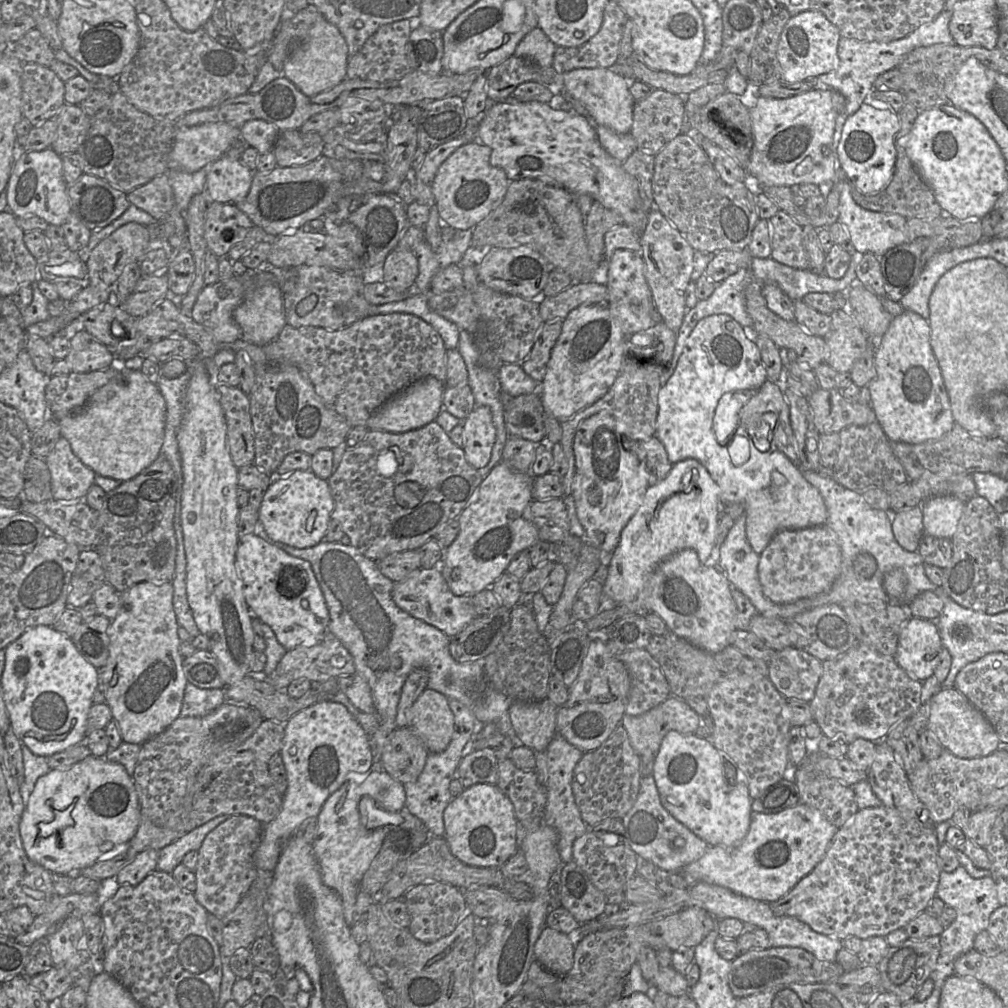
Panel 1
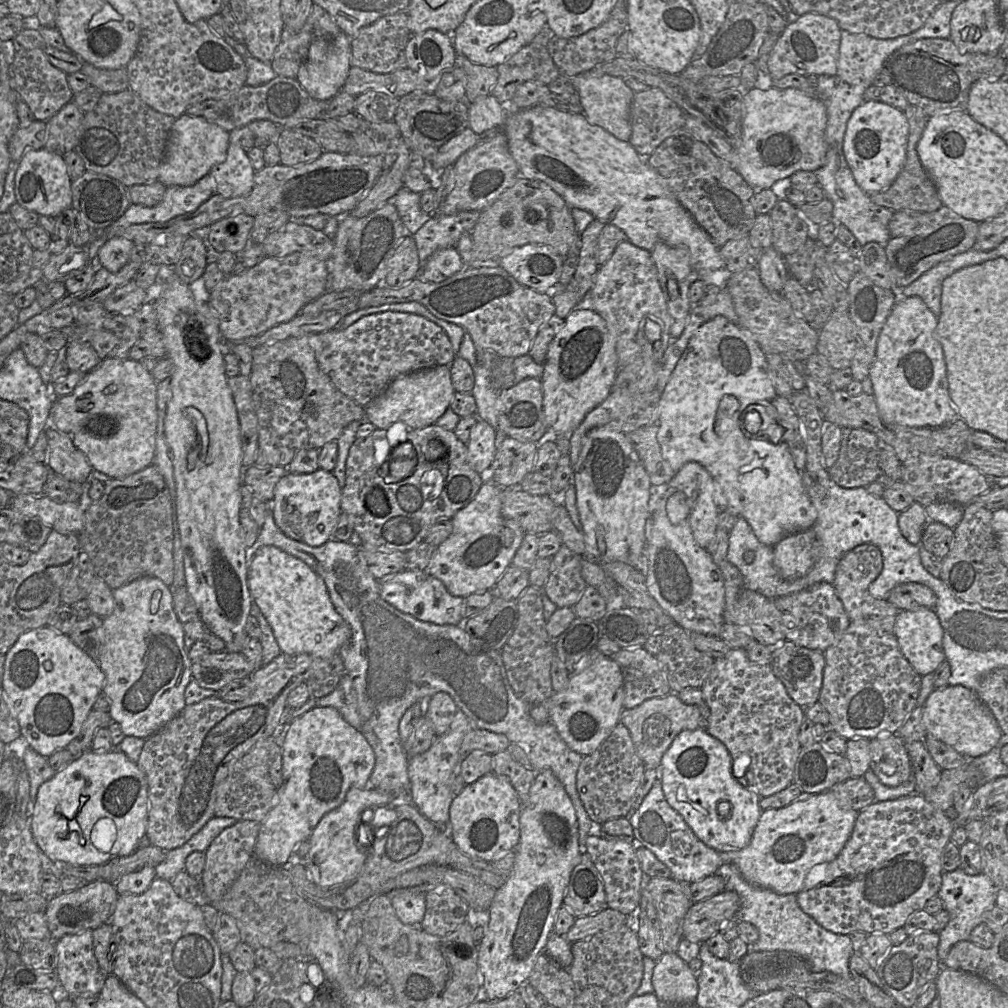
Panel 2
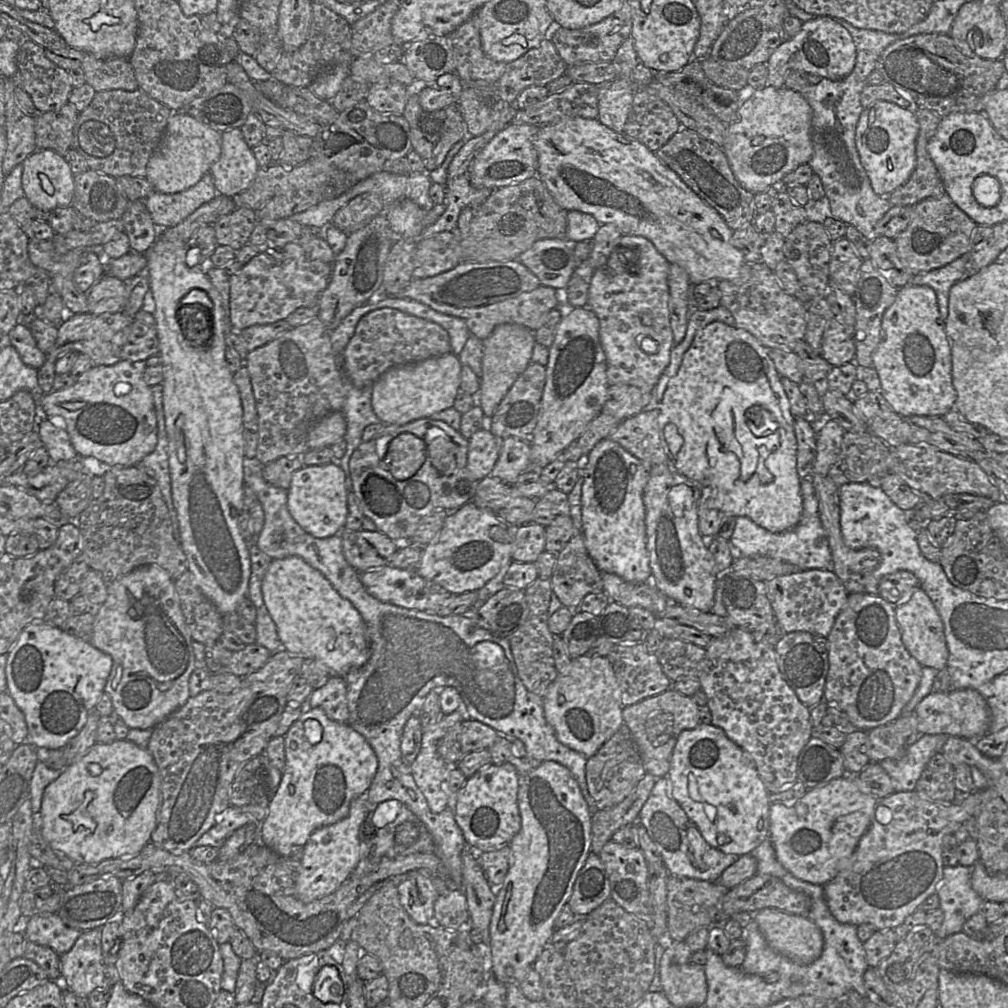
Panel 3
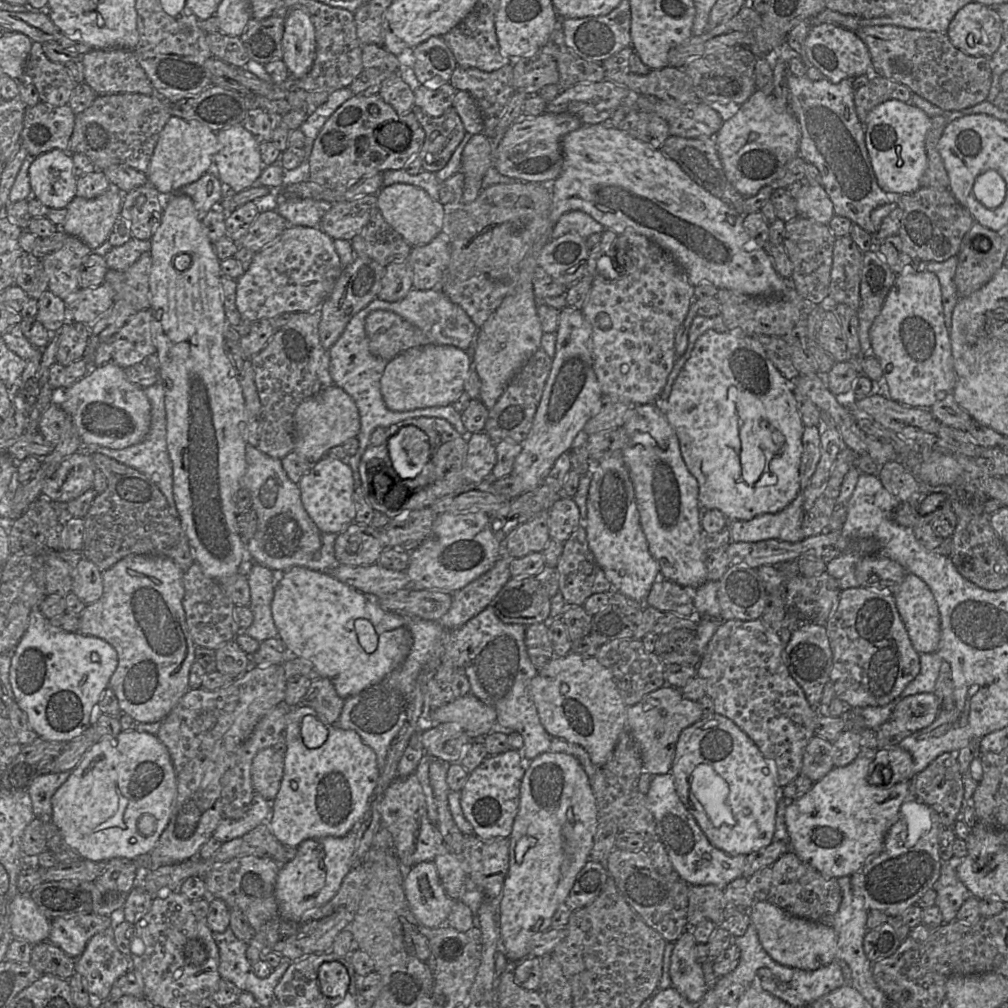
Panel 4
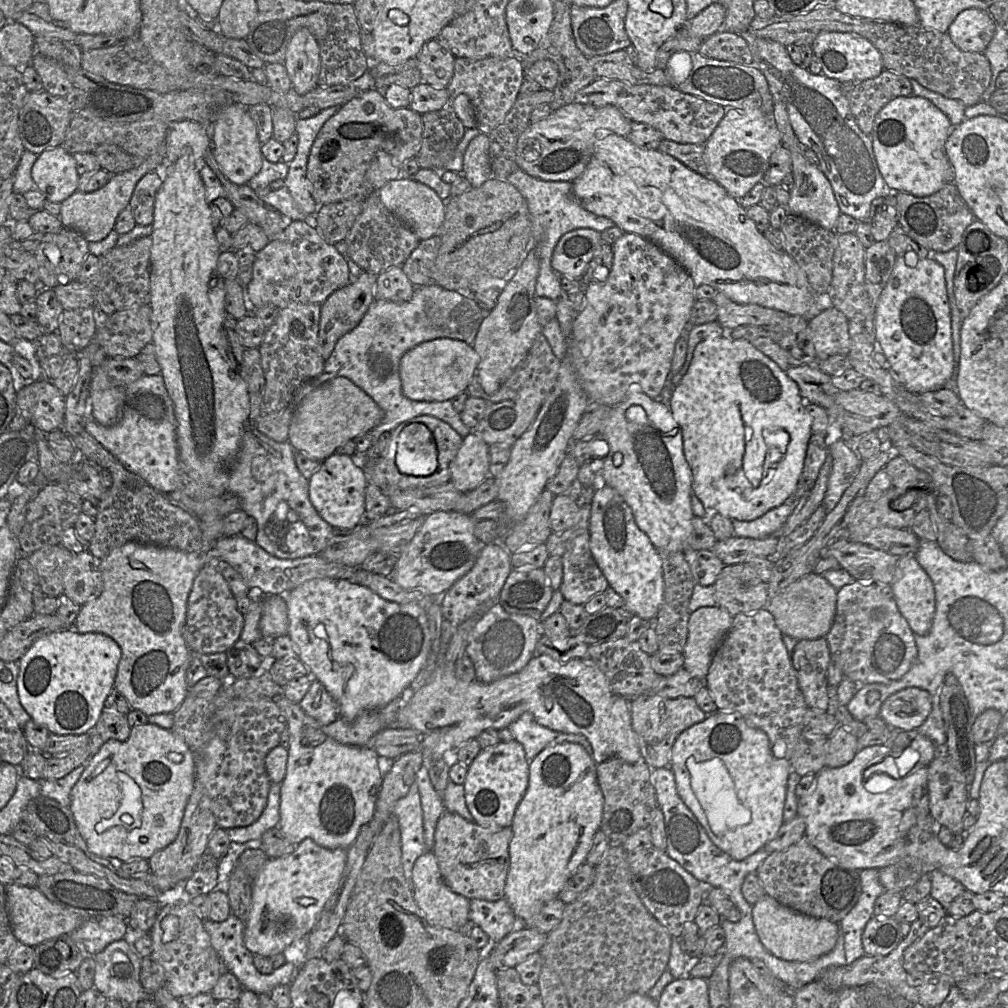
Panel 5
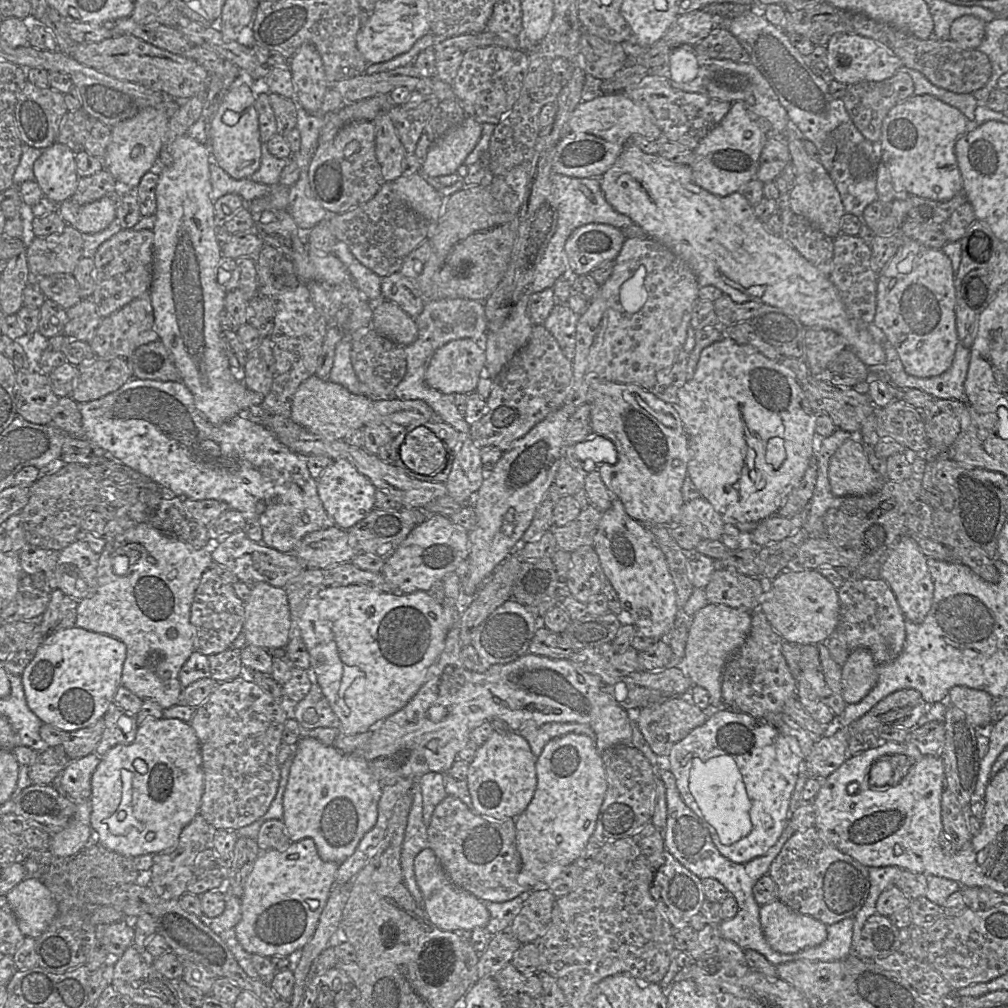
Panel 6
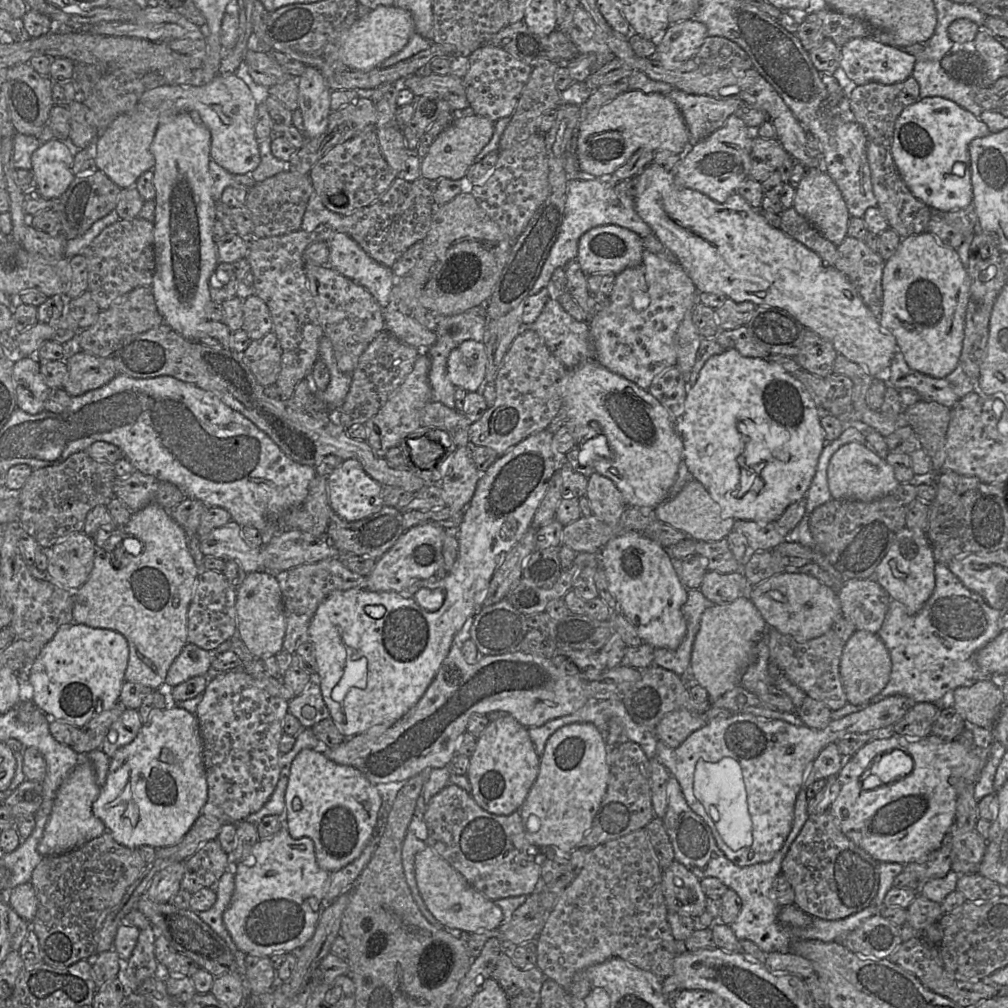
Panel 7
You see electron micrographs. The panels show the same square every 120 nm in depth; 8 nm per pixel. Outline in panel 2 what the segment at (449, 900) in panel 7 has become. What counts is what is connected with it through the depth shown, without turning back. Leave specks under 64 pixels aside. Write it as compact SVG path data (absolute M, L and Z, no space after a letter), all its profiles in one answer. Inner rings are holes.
M394 890L388 893L397 917L403 924L419 926L426 910L425 893L412 890Z

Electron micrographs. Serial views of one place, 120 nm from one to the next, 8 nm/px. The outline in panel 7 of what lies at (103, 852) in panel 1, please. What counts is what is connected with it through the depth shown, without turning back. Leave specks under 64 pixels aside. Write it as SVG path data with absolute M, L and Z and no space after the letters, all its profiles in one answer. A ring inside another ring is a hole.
M171 703L170 706L162 710L155 710L150 715L149 719L143 723L136 738L131 743L119 748L113 757L110 758L106 782L100 787L100 793L92 805L93 814L103 821L106 826L106 832L109 832L117 843L128 848L138 849L143 845L148 845L158 849L177 844L201 815L202 808L208 799L208 784L203 761L202 737L197 717L195 714L176 706L175 704L176 703Z

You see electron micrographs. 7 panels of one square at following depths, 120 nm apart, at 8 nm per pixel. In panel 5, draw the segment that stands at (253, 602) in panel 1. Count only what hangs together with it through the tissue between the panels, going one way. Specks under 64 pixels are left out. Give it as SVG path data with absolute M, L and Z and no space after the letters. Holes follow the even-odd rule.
M316 578L306 581L288 592L285 595L285 600L289 620L287 636L289 636L297 649L298 659L311 671L312 675L336 700L339 706L340 716L348 722L354 721L363 712L381 708L400 697L428 661L432 646L429 622L426 610L417 603L399 604L390 602L381 598L372 590L351 583L349 580L330 578Z

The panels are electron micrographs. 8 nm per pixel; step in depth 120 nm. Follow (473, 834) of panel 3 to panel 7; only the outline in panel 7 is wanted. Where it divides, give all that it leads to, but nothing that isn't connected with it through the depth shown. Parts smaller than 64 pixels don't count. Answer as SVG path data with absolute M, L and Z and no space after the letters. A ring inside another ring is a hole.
M508 714L490 722L477 739L466 774L471 785L471 795L485 811L494 815L510 815L519 811L524 803L537 778L539 766L540 757L535 751L528 728Z

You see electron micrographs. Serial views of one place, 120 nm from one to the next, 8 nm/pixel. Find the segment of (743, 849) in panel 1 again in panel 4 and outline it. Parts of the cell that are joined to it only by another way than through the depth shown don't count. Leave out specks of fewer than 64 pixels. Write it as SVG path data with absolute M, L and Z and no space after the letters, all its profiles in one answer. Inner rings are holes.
M863 750L846 766L835 766L809 790L790 800L785 823L789 849L825 877L851 876L868 860L878 855L885 836L901 815L907 818L910 808L919 808L912 792L913 780L890 787L869 782L869 766L875 750Z

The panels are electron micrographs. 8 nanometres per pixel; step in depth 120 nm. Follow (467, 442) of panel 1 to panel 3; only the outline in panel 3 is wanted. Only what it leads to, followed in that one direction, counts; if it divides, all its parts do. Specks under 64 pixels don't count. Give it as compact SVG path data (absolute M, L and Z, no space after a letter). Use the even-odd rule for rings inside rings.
M484 427L468 440L467 468L480 481L489 476L499 457L500 440Z

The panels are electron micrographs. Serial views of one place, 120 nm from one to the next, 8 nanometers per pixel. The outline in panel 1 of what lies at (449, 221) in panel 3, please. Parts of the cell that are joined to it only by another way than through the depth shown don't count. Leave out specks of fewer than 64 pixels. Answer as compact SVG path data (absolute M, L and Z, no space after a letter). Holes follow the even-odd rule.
M457 230L452 239L442 241L436 249L433 249L425 239L417 245L415 255L418 261L418 275L408 295L429 292L431 280L439 270L450 264L459 263L470 246L472 230Z

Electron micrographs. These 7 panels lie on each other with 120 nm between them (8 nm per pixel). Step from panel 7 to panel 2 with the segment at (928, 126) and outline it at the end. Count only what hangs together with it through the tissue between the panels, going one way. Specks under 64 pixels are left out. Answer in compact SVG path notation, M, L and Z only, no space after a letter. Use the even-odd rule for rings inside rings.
M865 101L849 118L843 140L843 153L858 186L868 195L888 188L906 161L909 123L904 111L892 105Z

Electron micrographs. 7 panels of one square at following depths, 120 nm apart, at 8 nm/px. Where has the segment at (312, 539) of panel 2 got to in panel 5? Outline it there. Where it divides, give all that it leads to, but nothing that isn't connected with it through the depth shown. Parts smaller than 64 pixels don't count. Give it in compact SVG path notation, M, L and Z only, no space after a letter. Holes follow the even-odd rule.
M339 454L329 456L310 477L308 485L312 506L334 530L351 530L364 522L367 482L363 470L352 457Z

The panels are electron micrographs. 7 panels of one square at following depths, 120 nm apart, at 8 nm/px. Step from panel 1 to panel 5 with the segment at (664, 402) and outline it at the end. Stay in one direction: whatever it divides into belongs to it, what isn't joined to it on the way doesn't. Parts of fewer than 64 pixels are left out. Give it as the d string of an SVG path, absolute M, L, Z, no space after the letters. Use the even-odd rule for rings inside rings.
M725 332L723 335L708 337L698 343L687 372L677 386L673 388L667 404L683 434L684 455L693 474L692 492L709 512L721 514L731 520L752 521L792 499L803 470L807 447L813 434L812 419L806 410L806 402L800 394L797 383L749 341L733 339Z

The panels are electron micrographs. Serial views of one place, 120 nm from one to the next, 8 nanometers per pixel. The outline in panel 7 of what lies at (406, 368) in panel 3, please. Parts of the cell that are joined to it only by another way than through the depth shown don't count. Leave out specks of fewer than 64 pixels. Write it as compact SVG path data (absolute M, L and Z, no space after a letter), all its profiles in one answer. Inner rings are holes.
M464 341L448 356L447 376L456 388L476 392L485 379L487 361L486 347L482 341Z

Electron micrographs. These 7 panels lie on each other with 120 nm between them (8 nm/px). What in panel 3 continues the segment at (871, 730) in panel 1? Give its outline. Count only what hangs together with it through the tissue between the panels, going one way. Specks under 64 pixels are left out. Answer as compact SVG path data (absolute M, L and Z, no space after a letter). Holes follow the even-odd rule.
M848 594L826 643L829 668L823 698L844 711L850 723L863 731L898 718L918 686L922 666L902 643L895 606L879 595Z

